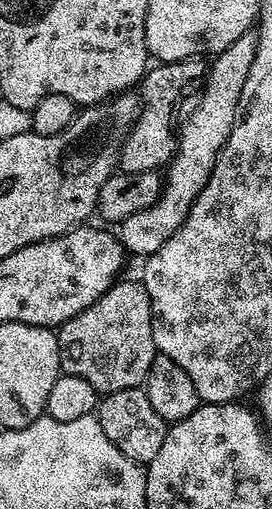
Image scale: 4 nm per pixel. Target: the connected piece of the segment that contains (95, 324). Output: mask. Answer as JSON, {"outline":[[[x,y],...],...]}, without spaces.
{"outline":[[[119,280],[107,288],[103,294],[84,312],[72,316],[56,330],[58,351],[62,361],[62,370],[72,376],[80,376],[90,381],[103,395],[127,390],[133,386],[141,387],[146,380],[146,373],[156,353],[154,344],[154,313],[150,307],[150,297],[141,281],[125,282]]]}

